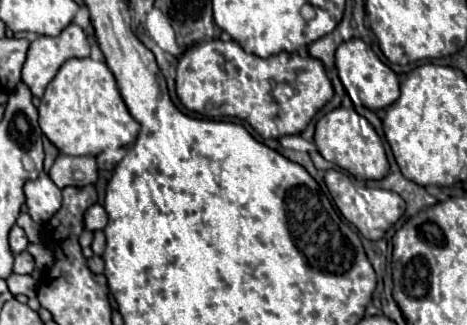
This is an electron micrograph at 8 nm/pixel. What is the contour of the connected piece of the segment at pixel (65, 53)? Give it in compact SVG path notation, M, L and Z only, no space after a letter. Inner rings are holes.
M71 23L57 37L37 37L29 45L23 65L23 81L33 97L41 97L59 67L73 57L89 57L91 41L87 33Z

